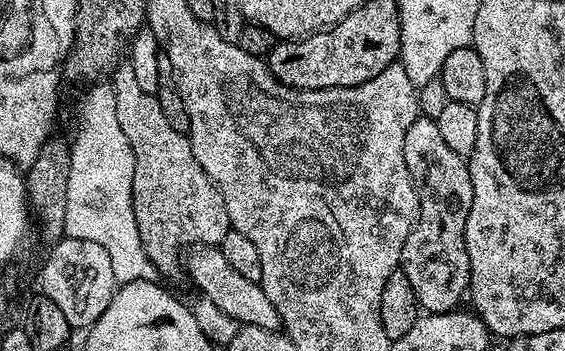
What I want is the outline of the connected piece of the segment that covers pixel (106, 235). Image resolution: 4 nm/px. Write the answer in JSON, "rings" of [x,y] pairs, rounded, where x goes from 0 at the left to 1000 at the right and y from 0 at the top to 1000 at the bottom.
{"rings":[[[175,234],[158,254],[159,262],[145,285],[138,319],[145,333],[138,342],[138,379],[127,387],[124,433],[127,442],[127,507],[120,519],[120,610],[117,613],[117,672],[126,684],[154,684],[170,689],[170,701],[184,701],[184,724],[198,735],[202,792],[211,812],[242,798],[273,798],[276,778],[258,715],[251,709],[248,661],[241,655],[241,615],[234,598],[234,496],[237,453],[234,416],[227,416],[227,393],[219,393],[219,370],[212,370],[212,348],[205,336],[205,279],[200,248],[193,236]]]}

